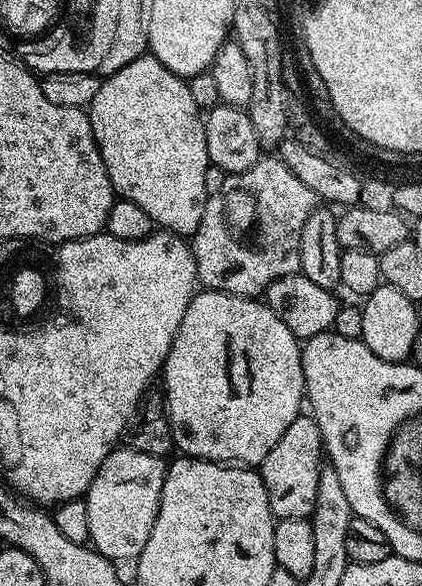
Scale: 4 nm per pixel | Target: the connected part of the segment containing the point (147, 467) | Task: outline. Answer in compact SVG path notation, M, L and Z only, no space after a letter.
M115 448L100 464L84 501L88 508L89 545L115 564L125 558L136 560L152 536L152 524L160 508L160 492L164 488L167 463L148 452Z

